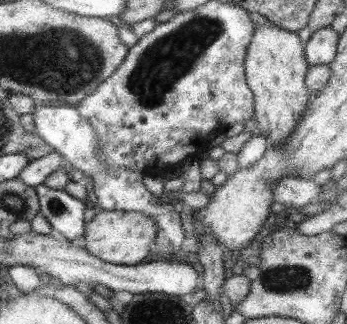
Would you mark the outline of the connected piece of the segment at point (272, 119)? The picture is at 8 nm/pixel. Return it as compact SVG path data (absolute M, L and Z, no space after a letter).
M272 22L256 26L247 49L245 73L248 87L254 94L254 116L271 146L284 142L304 117L313 98L304 83L309 66L297 32L282 29Z

